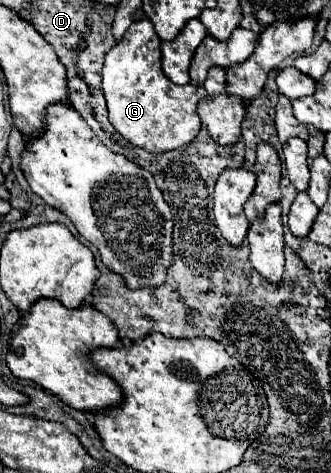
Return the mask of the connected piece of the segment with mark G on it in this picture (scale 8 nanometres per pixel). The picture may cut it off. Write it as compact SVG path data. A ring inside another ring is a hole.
M148 18L134 22L126 36L106 54L102 88L108 104L110 124L132 144L148 152L168 152L190 144L200 132L196 104L206 96L202 86L176 86L162 72L160 38Z

